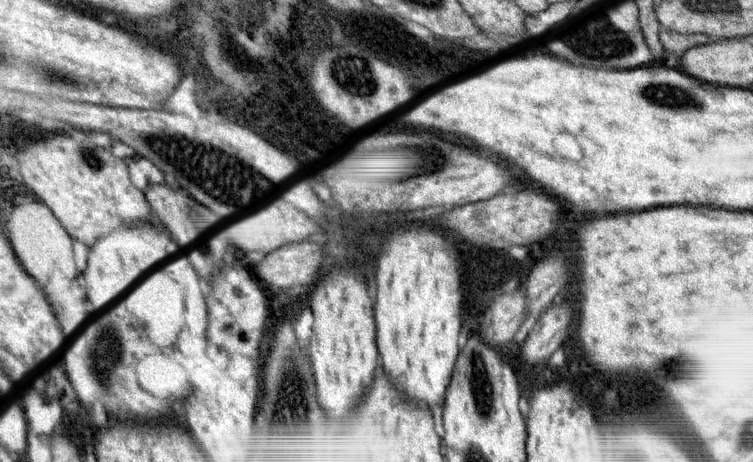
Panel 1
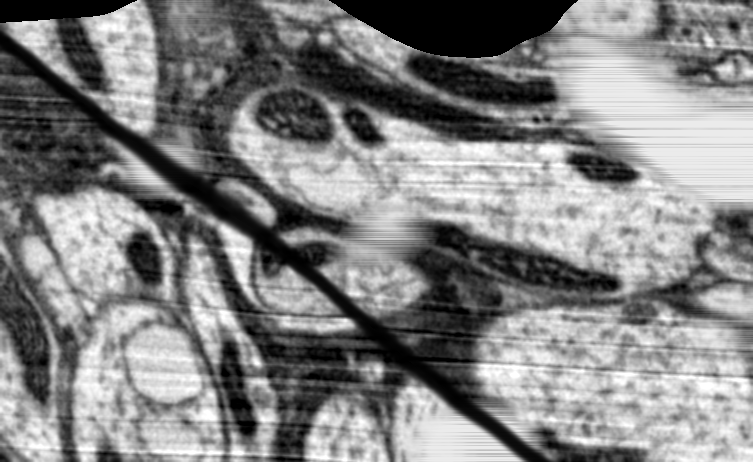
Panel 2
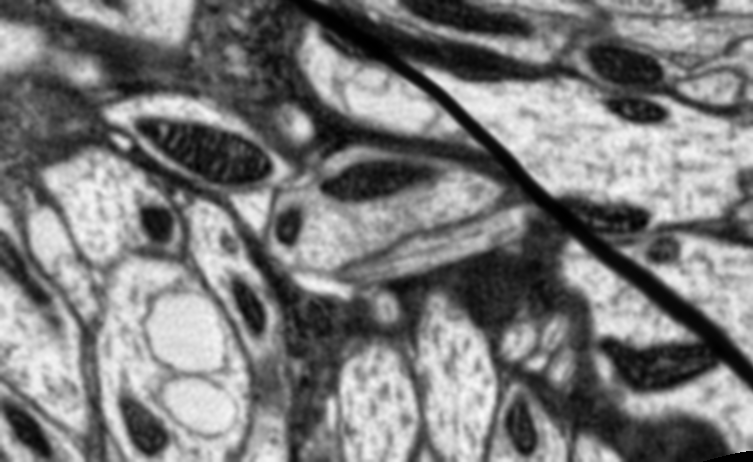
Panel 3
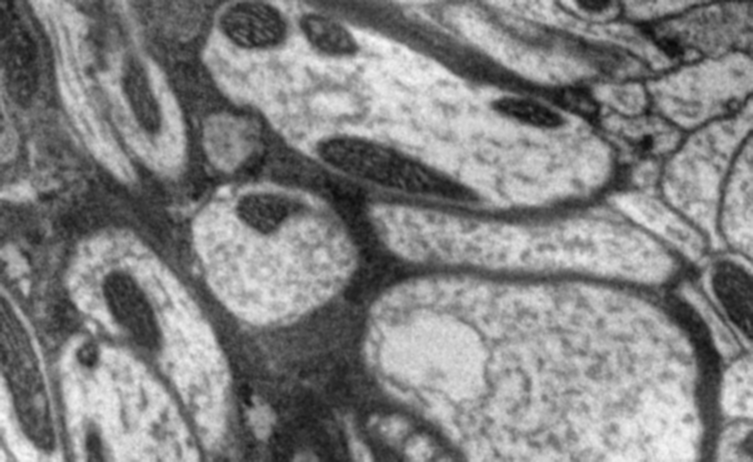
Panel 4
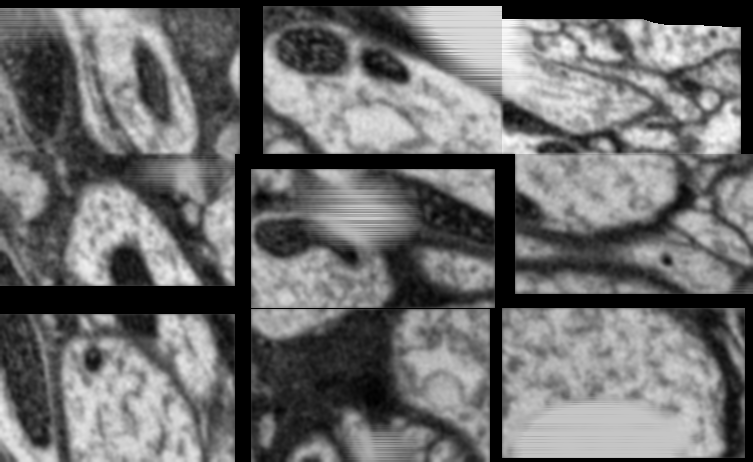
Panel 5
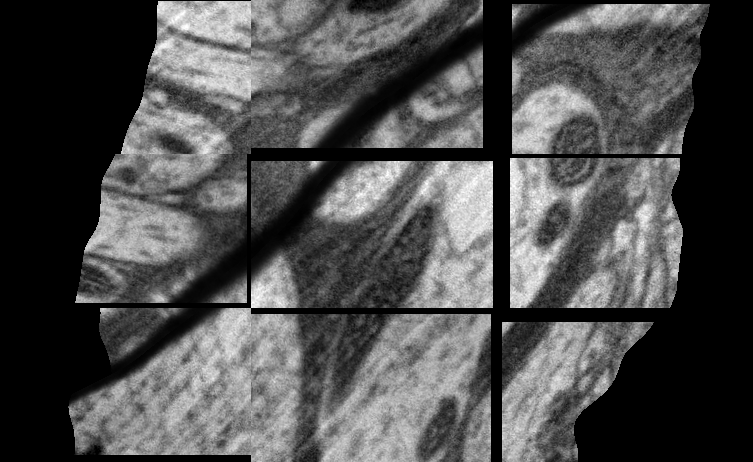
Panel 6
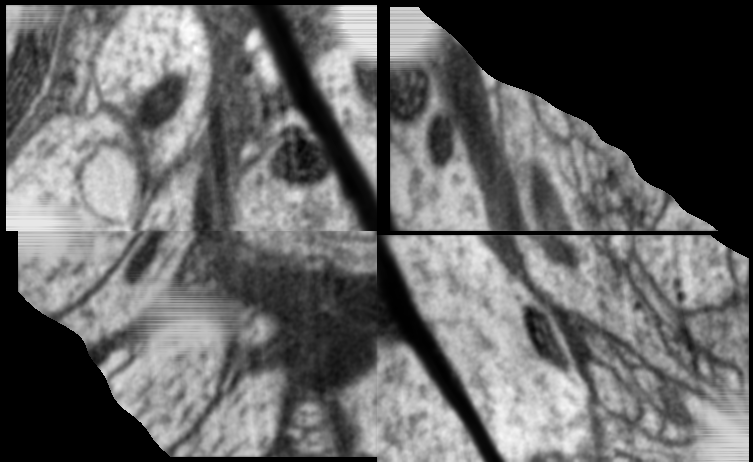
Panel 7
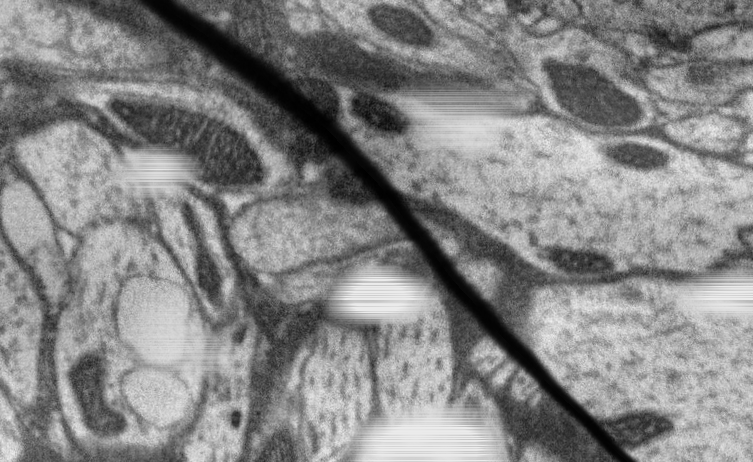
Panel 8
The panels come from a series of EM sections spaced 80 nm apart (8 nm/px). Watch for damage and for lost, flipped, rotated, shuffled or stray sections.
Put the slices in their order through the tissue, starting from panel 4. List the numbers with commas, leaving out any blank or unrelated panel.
4, 5, 6, 7, 2, 3, 8, 1

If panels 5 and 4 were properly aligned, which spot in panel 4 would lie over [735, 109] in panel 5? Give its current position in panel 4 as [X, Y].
[717, 64]

